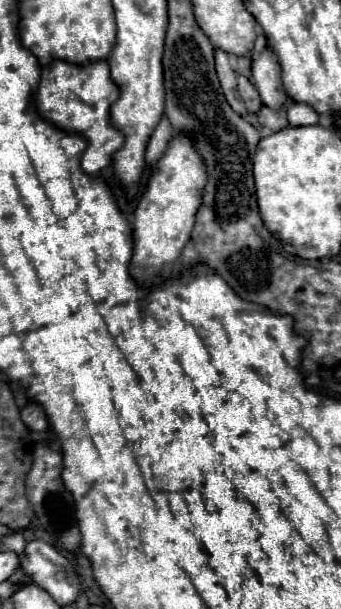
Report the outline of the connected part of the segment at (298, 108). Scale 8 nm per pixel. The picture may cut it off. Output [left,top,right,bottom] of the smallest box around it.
[287,103,319,127]

